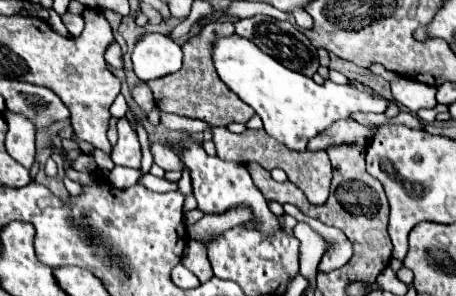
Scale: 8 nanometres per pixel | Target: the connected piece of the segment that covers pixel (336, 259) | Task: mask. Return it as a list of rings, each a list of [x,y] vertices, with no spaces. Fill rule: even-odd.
[[[282,205],[284,207],[284,213],[292,215],[296,221],[302,221],[302,223],[308,223],[320,237],[324,237],[328,241],[328,249],[318,265],[318,271],[332,271],[332,269],[338,269],[342,267],[344,263],[348,263],[348,259],[352,257],[352,243],[348,241],[348,237],[340,231],[340,229],[334,229],[334,227],[328,227],[308,215],[304,215],[300,209],[296,209],[294,205]]]

